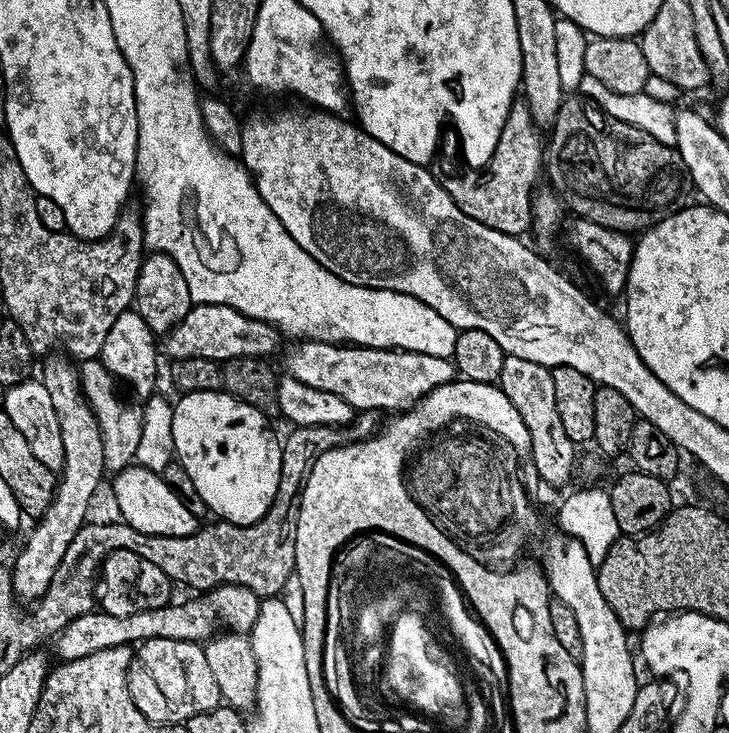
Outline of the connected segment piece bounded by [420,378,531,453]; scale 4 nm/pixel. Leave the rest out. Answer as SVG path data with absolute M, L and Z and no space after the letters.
M457 378L450 383L436 387L430 394L424 396L421 402L424 404L424 410L420 412L422 422L439 424L446 422L452 416L466 414L468 418L476 418L476 420L496 428L498 432L502 432L517 453L525 453L530 449L530 432L528 432L528 428L526 428L517 408L514 407L512 401L509 400L497 383L474 382L473 380Z

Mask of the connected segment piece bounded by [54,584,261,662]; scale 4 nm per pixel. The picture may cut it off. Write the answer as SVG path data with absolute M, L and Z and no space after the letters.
M222 584L207 594L197 596L200 596L197 600L188 600L185 604L173 603L167 608L142 610L126 618L118 618L114 614L106 614L99 610L87 612L70 621L60 631L60 635L55 637L56 652L60 655L61 661L67 662L86 658L90 654L98 654L98 650L110 650L114 646L123 644L136 646L150 638L204 642L217 631L216 619L220 619L225 624L223 626L225 629L237 634L251 633L259 616L261 597L255 596L249 588L237 584Z

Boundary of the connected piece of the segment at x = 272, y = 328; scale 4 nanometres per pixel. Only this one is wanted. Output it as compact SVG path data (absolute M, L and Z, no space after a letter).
M198 304L188 311L178 327L163 337L162 352L172 360L206 358L223 362L235 356L268 358L276 347L281 347L280 339L282 333L274 324L250 318L225 304Z

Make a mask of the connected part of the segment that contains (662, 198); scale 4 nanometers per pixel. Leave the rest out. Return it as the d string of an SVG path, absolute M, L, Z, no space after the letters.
M580 94L569 95L561 102L560 109L556 115L556 121L550 125L550 132L552 132L552 137L547 137L546 140L546 180L548 176L549 182L553 184L549 185L562 197L567 211L571 213L573 217L589 220L598 226L606 226L615 232L639 234L643 232L644 229L651 228L653 224L657 224L662 218L666 218L669 212L677 207L678 201L676 201L676 199L683 194L684 184L686 185L686 173L683 160L675 147L664 145L652 137L650 133L647 133L646 130L640 129L636 125L631 125L630 122L620 121L618 118L612 117L610 114L604 112L603 109L597 107L591 100L585 99L584 96Z

